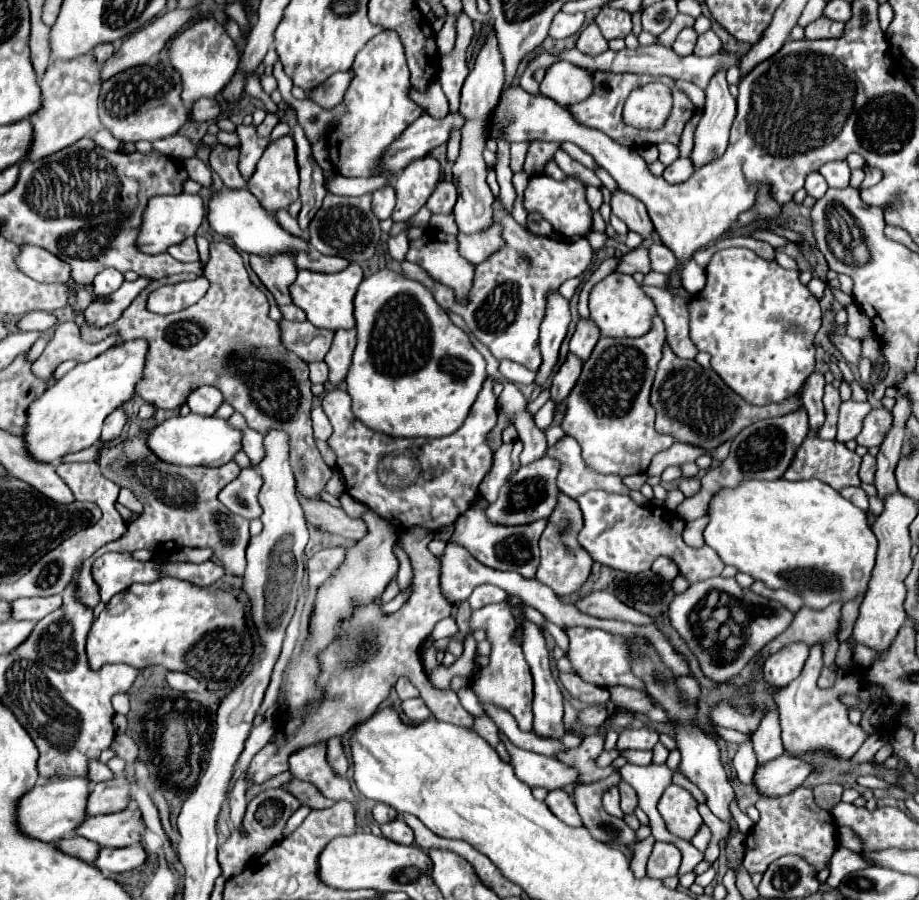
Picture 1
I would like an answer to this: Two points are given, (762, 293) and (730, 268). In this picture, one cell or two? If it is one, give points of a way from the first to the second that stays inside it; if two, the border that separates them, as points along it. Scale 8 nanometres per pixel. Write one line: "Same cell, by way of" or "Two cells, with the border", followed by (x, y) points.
Same cell, by way of (746, 284)

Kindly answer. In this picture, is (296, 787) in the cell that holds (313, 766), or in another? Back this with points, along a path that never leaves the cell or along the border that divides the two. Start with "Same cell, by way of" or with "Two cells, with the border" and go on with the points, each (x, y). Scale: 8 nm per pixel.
Two cells, with the border (294, 779), (314, 784), (328, 799), (336, 801)

